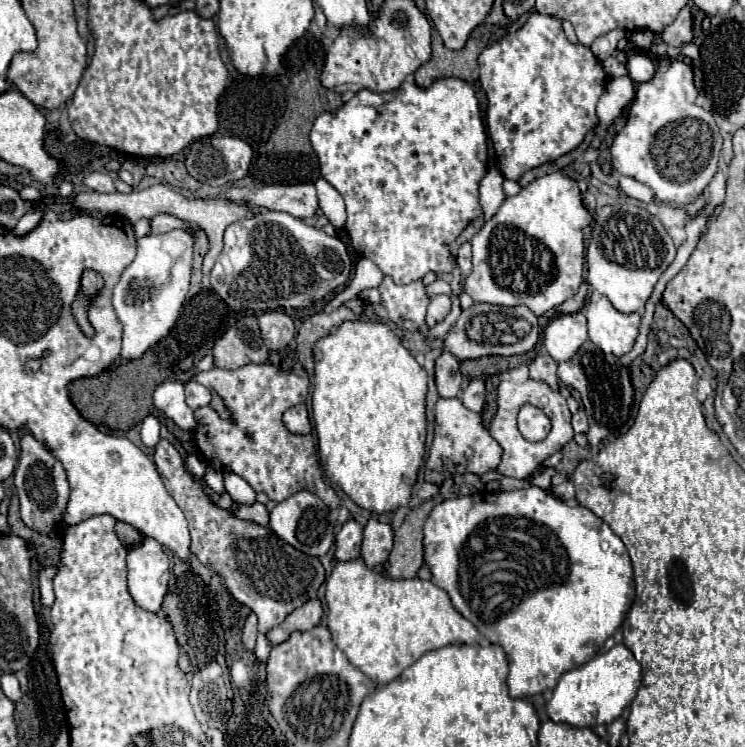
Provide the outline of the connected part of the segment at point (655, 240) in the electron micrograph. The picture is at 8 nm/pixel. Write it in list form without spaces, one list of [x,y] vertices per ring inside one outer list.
[[[611,204],[595,212],[593,236],[587,246],[587,282],[607,296],[619,312],[643,310],[655,282],[675,258],[675,246],[659,218],[635,204]]]

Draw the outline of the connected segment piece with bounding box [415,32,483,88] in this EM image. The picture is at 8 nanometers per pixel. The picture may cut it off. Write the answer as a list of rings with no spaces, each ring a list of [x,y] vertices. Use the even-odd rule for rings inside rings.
[[[435,32],[433,36],[433,54],[429,62],[419,66],[415,72],[415,82],[423,88],[431,86],[433,80],[445,78],[445,76],[455,76],[465,82],[475,82],[479,78],[479,66],[477,58],[481,52],[481,44],[477,36],[471,36],[461,50],[449,50],[443,46],[441,36]]]

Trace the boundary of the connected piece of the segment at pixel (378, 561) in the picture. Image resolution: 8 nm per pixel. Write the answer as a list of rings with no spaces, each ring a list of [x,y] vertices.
[[[371,518],[365,526],[361,546],[361,556],[365,564],[371,568],[385,564],[391,548],[393,548],[393,526],[377,518]]]

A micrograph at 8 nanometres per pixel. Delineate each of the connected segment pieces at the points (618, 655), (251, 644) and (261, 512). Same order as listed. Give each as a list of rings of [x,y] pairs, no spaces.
[[[615,644],[611,650],[597,654],[589,662],[565,672],[547,704],[547,714],[553,722],[565,722],[571,726],[611,724],[623,714],[623,708],[631,704],[641,686],[641,666],[635,656],[623,644]]]
[[[251,612],[245,620],[245,626],[243,626],[243,644],[245,648],[253,650],[255,648],[255,638],[257,638],[257,616]]]
[[[255,502],[253,506],[243,506],[243,504],[233,504],[233,512],[241,520],[251,520],[259,526],[269,526],[269,512],[263,504]]]

